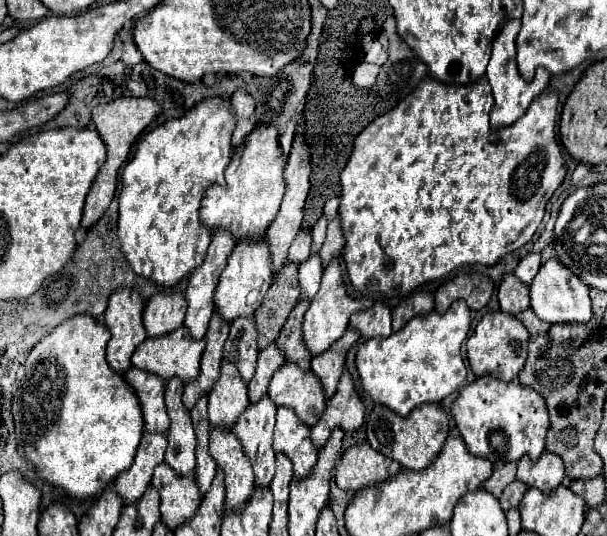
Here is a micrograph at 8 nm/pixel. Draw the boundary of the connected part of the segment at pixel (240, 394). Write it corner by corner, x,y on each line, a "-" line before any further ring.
222,360
220,376
214,382
208,398
208,416
212,426
234,426
238,414
248,406
248,386
242,382
234,362

